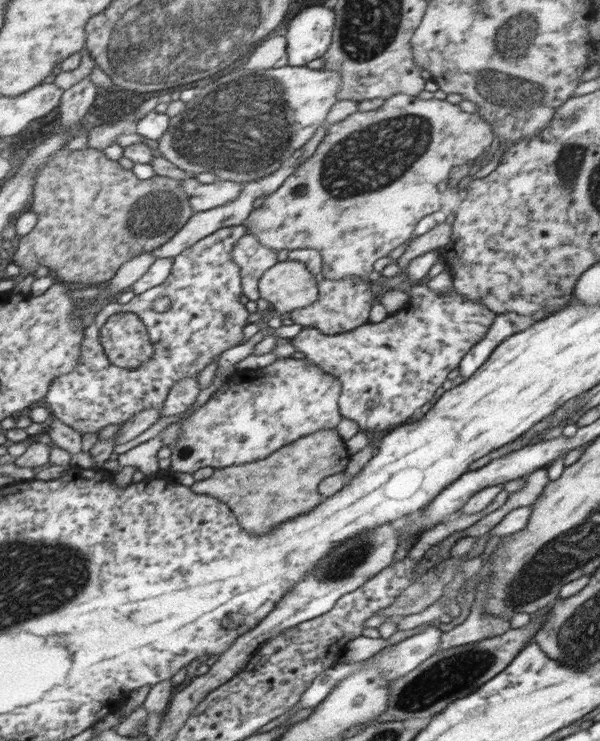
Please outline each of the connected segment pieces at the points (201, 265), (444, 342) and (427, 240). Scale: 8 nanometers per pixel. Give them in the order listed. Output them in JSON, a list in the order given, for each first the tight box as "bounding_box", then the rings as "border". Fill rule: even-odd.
[{"bounding_box":[45,225,251,435],"border":[[[245,225],[225,227],[210,234],[174,258],[171,276],[163,284],[155,286],[143,294],[135,295],[128,303],[119,304],[114,300],[103,307],[86,328],[86,337],[82,346],[84,354],[81,357],[80,366],[73,372],[56,378],[47,394],[45,400],[49,404],[52,414],[63,423],[68,424],[71,429],[83,435],[99,434],[99,431],[106,426],[124,425],[132,417],[143,413],[143,410],[163,408],[165,400],[176,382],[189,377],[198,377],[199,372],[209,366],[209,362],[218,360],[221,352],[225,352],[233,346],[239,346],[243,340],[243,328],[247,326],[247,318],[251,316],[251,313],[245,308],[245,304],[241,304],[241,295],[243,294],[241,267],[233,260],[232,252],[241,238],[247,234],[248,228]],[[159,296],[167,296],[170,299],[170,307],[162,313],[153,310],[153,300]],[[119,313],[133,313],[139,316],[147,325],[156,346],[151,360],[135,369],[124,369],[107,362],[104,346],[100,341],[103,325],[107,324],[113,315]]]},{"bounding_box":[294,283,497,433],"border":[[[417,283],[411,286],[406,304],[385,320],[365,323],[346,333],[328,335],[319,329],[309,327],[301,330],[294,338],[295,350],[302,352],[305,359],[318,364],[324,371],[340,377],[342,397],[340,410],[342,415],[357,424],[357,428],[368,433],[383,431],[389,426],[397,427],[425,402],[431,400],[433,392],[445,384],[447,372],[457,368],[461,356],[465,356],[477,342],[481,341],[489,330],[497,314],[481,302],[466,298],[454,288],[448,292],[438,292],[429,285]]]},{"bounding_box":[397,223,453,272],"border":[[[440,223],[435,225],[429,232],[425,234],[414,236],[413,240],[408,242],[403,254],[397,258],[397,266],[401,272],[404,272],[405,265],[416,256],[421,256],[426,252],[438,250],[445,245],[453,231],[453,225]]]}]

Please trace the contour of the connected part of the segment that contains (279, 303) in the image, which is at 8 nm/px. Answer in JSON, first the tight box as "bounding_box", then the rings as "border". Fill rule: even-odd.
{"bounding_box":[259,261,319,315],"border":[[[279,261],[260,280],[259,292],[278,315],[307,308],[319,298],[317,280],[305,262]]]}

